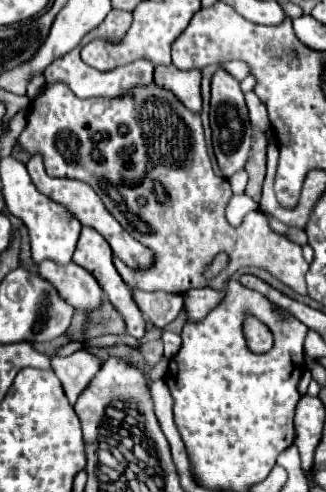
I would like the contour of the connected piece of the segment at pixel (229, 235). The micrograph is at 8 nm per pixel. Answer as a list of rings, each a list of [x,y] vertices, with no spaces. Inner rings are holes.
[[[55,82],[47,84],[33,100],[27,112],[27,124],[19,136],[19,146],[29,156],[41,154],[43,164],[49,176],[57,178],[77,178],[89,182],[93,190],[101,196],[105,208],[117,216],[119,224],[145,246],[157,254],[153,268],[145,272],[129,270],[117,257],[113,262],[123,281],[129,288],[139,290],[163,290],[171,294],[185,294],[193,288],[213,288],[223,290],[229,276],[241,266],[263,266],[283,284],[291,286],[299,294],[307,294],[305,274],[309,264],[303,258],[301,246],[293,244],[285,236],[273,232],[261,212],[251,212],[245,220],[233,228],[225,218],[225,206],[233,196],[229,182],[223,176],[217,176],[211,168],[207,154],[201,116],[185,108],[179,98],[159,88],[155,82],[149,86],[135,86],[129,94],[119,98],[77,98],[67,84]],[[217,254],[227,254],[229,262],[215,278],[205,280],[203,272],[213,262]]]

